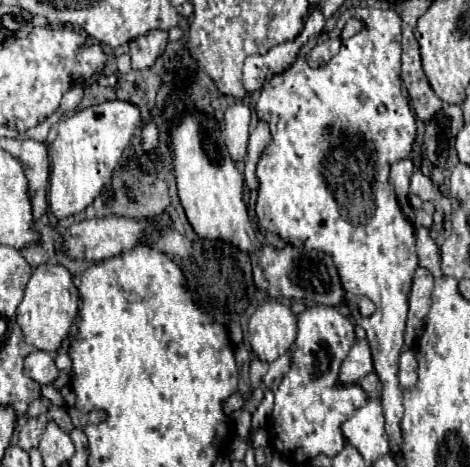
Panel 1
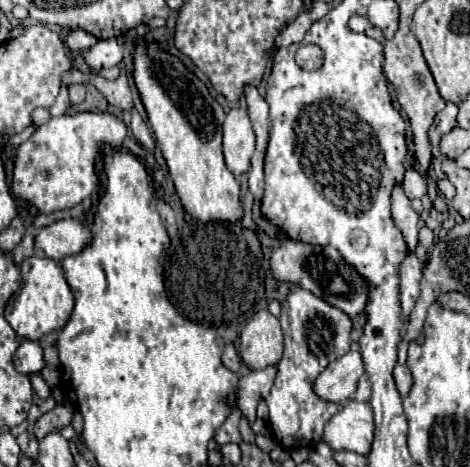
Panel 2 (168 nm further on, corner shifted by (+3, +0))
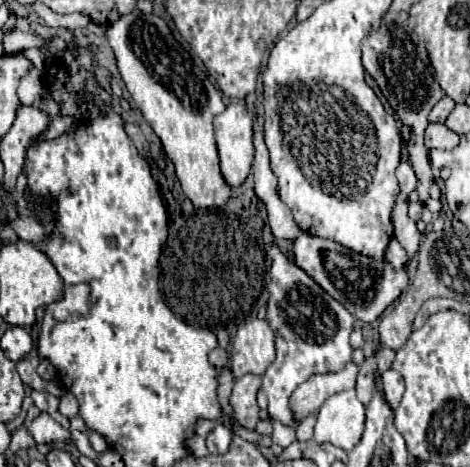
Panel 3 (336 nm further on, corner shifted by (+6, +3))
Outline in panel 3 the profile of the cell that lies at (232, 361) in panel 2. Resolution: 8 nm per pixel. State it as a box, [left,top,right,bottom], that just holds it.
[208,347,228,367]

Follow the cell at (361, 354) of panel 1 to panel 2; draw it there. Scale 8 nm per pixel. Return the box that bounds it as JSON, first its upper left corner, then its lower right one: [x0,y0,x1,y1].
[315,352,365,402]

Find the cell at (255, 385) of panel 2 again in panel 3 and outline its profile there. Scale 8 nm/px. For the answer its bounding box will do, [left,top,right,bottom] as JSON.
[230,375,260,429]

